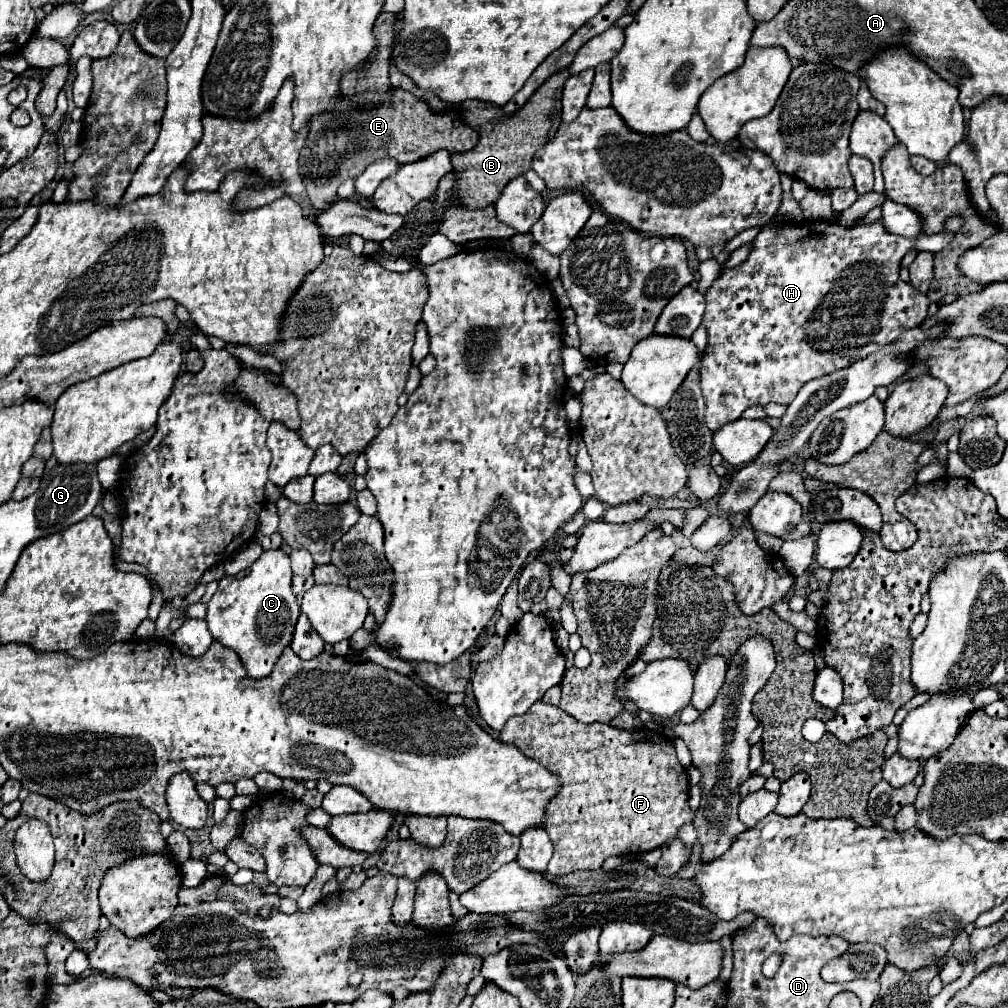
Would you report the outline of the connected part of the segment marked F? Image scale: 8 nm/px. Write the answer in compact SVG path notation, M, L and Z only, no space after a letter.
M534 702L522 716L510 718L500 730L500 740L514 744L524 756L540 762L560 778L560 792L552 796L544 810L544 826L554 844L548 874L566 876L578 870L598 870L608 856L642 854L678 838L680 828L694 822L696 812L688 804L688 774L680 766L674 744L658 732L618 730L610 724L580 724L560 706Z

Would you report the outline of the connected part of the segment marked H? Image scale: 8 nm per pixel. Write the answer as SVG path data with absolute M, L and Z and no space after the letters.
M804 220L804 222L768 222L766 226L762 226L760 234L754 238L752 248L748 258L732 268L720 274L720 278L716 278L716 282L708 288L708 292L704 294L706 298L706 312L702 318L702 326L706 328L708 334L708 346L702 354L702 368L700 368L700 386L702 386L702 394L706 400L706 424L710 426L710 430L716 430L718 426L726 424L726 422L734 422L742 416L742 412L748 406L754 404L768 404L768 402L776 402L776 404L788 404L792 402L794 394L800 390L800 386L808 380L832 374L836 370L848 368L854 362L858 362L860 358L866 358L868 354L884 348L886 344L892 344L896 338L900 338L904 332L908 332L908 328L916 328L924 318L926 318L926 310L930 306L928 296L920 294L916 288L912 288L908 282L902 282L898 272L900 272L900 262L906 256L906 252L910 248L920 248L920 250L934 250L934 254L938 254L940 250L944 250L952 240L956 238L956 234L952 232L940 232L940 234L932 234L932 236L922 236L916 242L912 242L910 238L900 238L896 234L890 234L884 228L882 220L876 222L856 222L854 226L842 226L836 222L826 222L826 220Z

